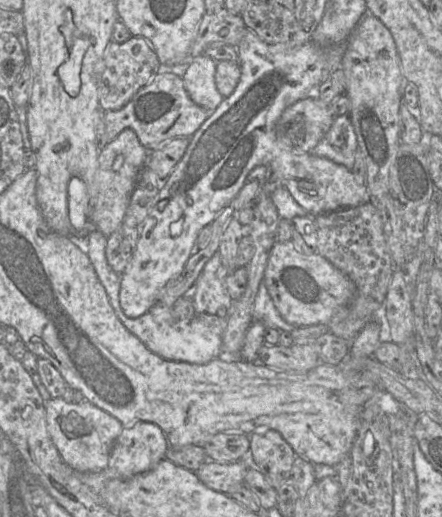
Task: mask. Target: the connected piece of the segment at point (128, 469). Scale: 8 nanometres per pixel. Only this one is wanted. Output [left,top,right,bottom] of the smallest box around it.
[76,421,168,496]

